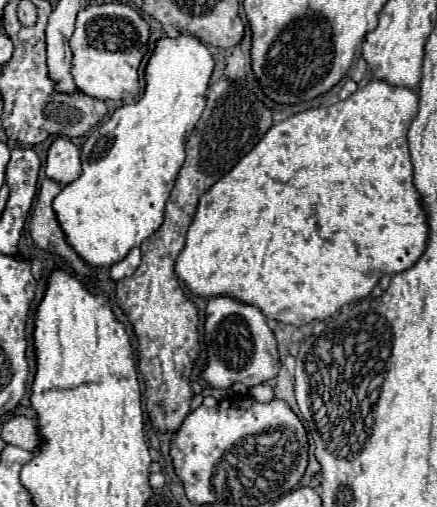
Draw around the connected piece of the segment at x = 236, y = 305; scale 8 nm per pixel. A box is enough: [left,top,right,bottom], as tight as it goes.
[203,297,279,389]

